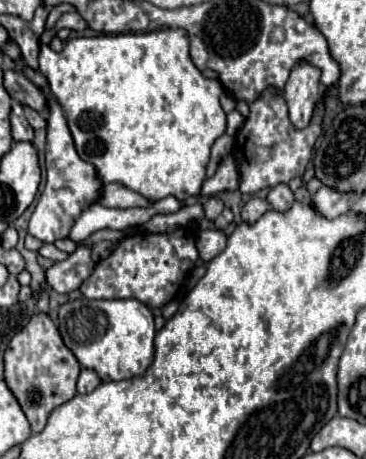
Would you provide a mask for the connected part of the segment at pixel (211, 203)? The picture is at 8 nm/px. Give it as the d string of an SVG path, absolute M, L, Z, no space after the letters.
M217 196L207 198L207 200L203 202L203 210L205 210L205 218L207 218L207 220L215 220L215 218L221 214L221 210L223 210L221 198L217 198Z

